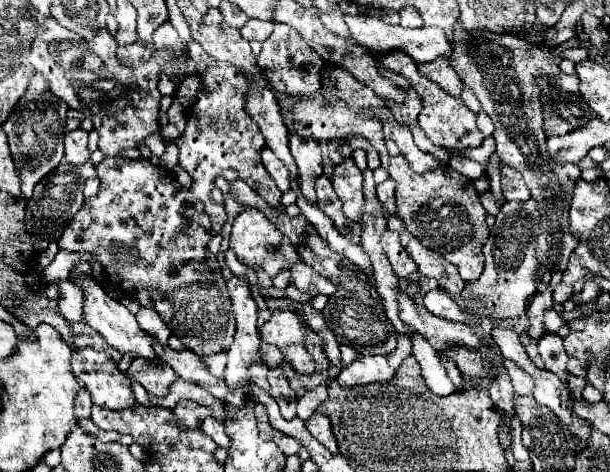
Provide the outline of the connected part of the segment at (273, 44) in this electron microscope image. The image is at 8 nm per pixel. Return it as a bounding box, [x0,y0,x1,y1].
[257,21,325,97]

